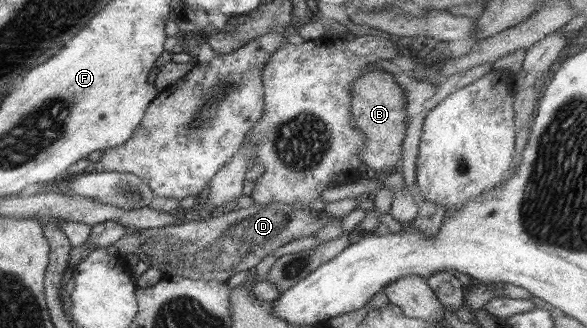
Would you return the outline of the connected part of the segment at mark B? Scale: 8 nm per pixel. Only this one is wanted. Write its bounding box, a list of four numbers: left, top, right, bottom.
[351,69,407,172]

